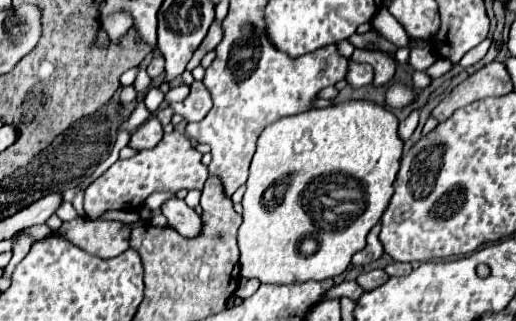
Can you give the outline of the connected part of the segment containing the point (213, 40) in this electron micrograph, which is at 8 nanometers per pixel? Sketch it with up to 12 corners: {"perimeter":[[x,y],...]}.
{"perimeter":[[220,22],[210,26],[202,46],[188,62],[190,72],[210,50],[222,42]]}

